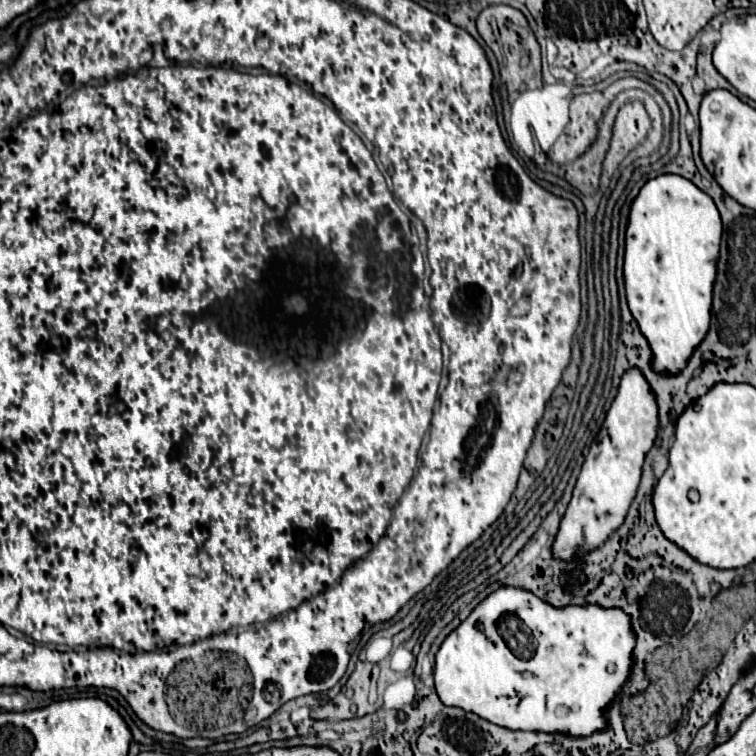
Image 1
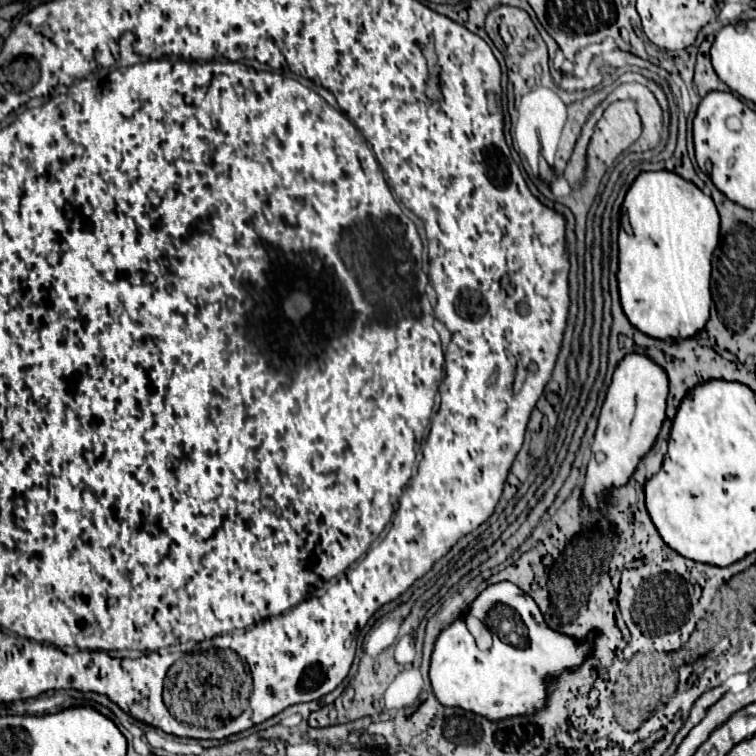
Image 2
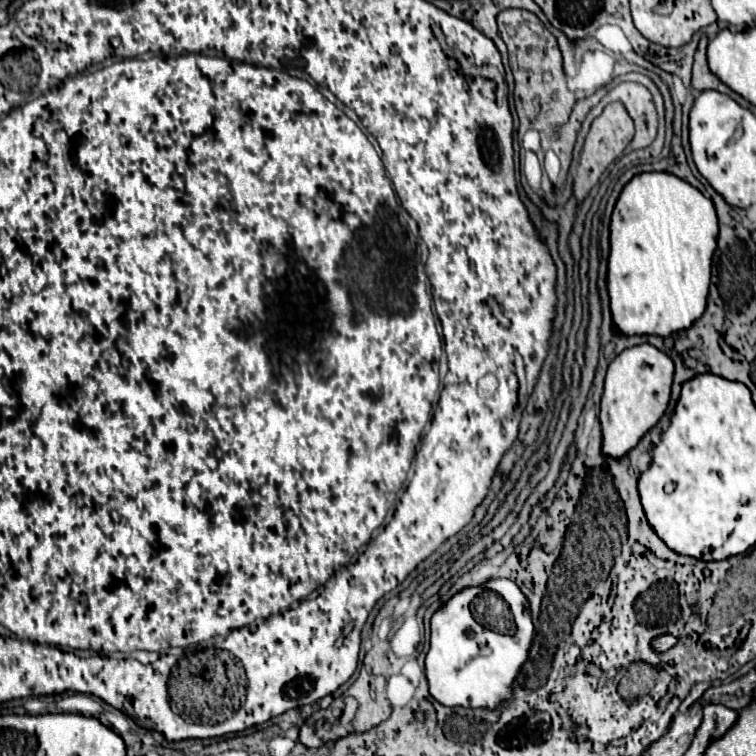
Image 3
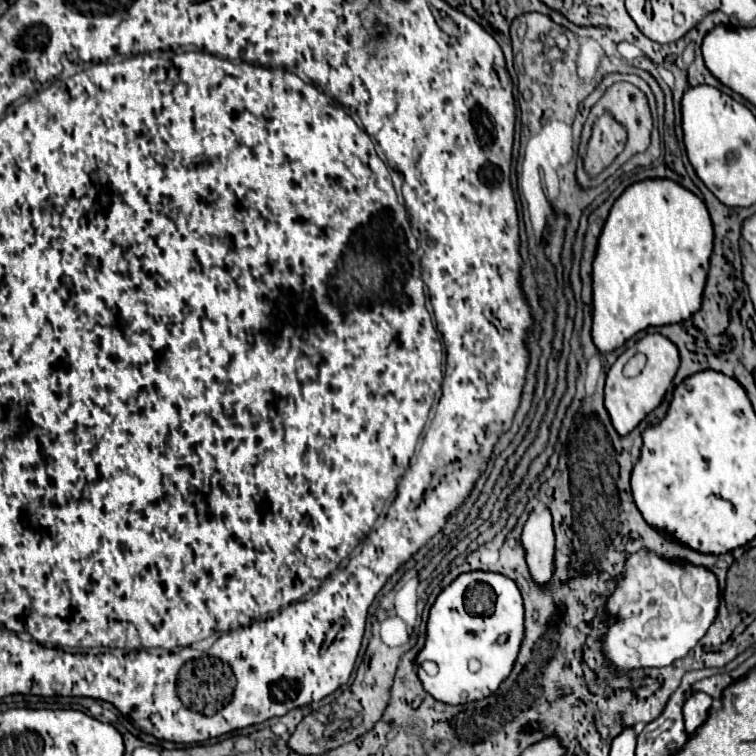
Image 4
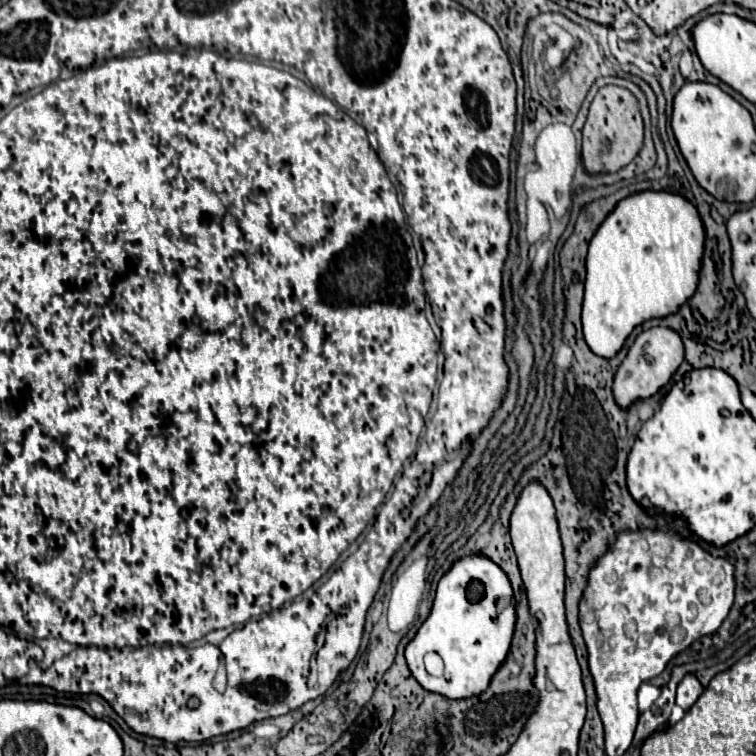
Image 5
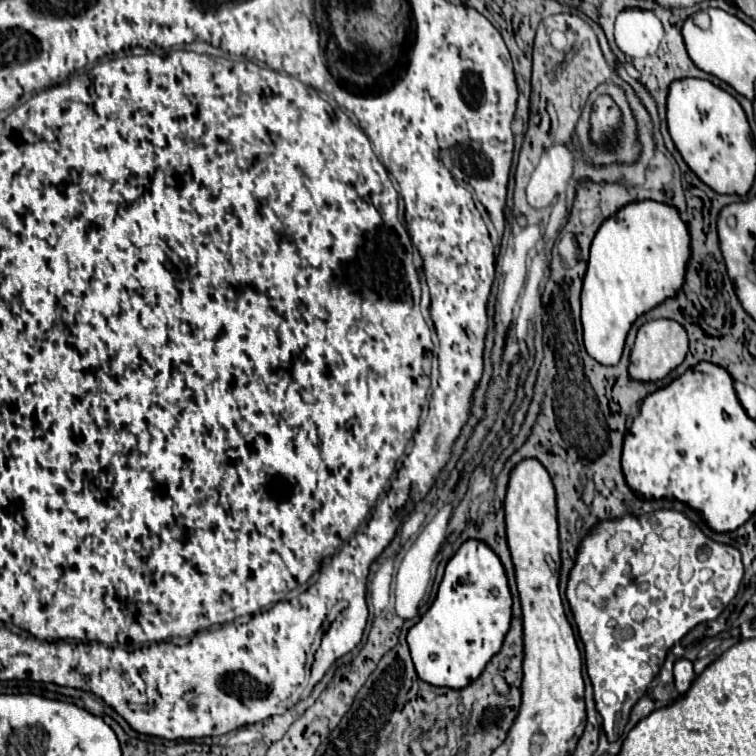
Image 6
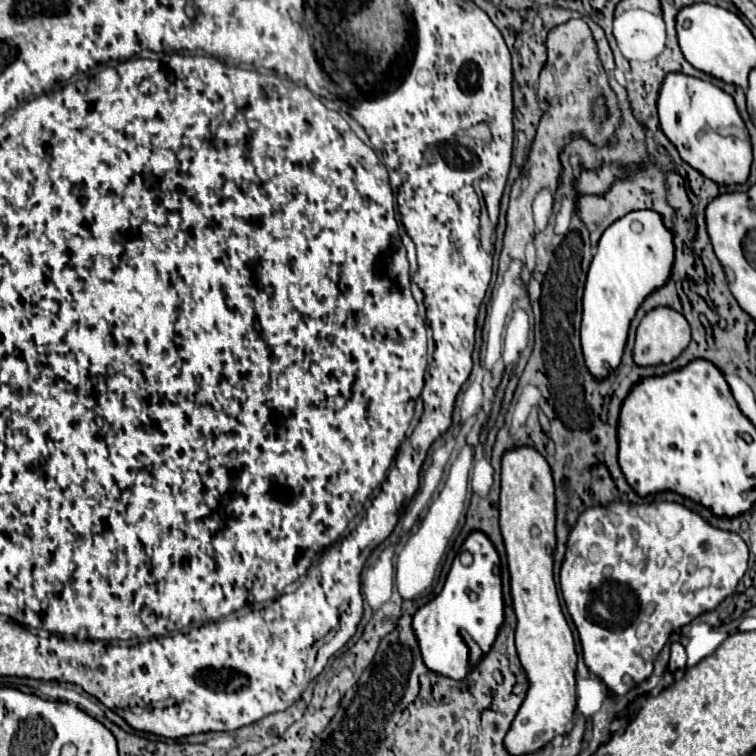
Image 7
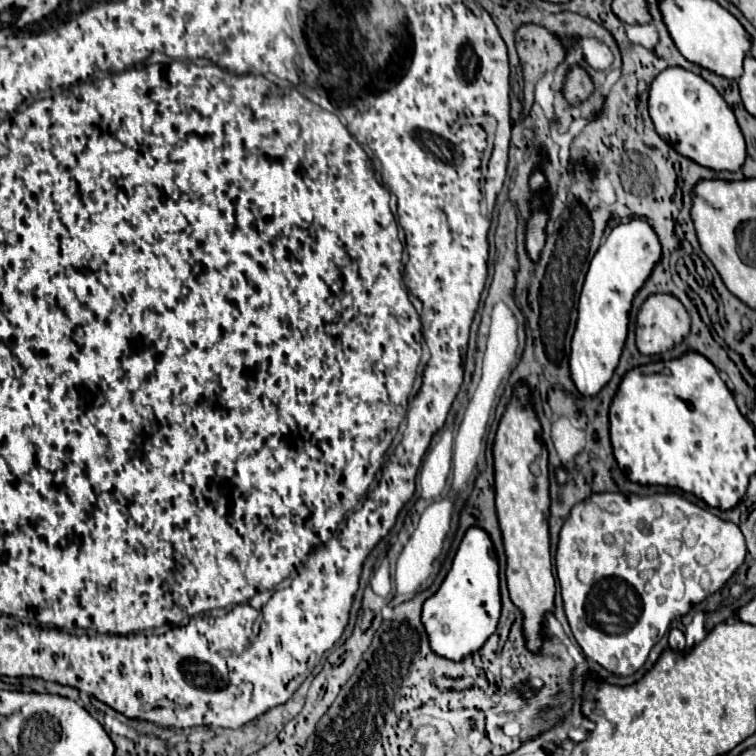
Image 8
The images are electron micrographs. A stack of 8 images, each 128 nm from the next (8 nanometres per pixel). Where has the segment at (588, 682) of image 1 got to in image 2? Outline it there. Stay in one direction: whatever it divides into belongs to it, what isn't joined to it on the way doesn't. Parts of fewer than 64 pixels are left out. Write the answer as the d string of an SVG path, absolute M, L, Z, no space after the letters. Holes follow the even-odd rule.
M498 582L488 586L472 602L470 612L490 612L496 604L506 604L520 614L528 628L528 648L514 648L512 644L506 644L494 636L494 646L482 652L476 648L474 636L470 636L466 622L458 618L454 624L440 632L430 662L430 682L442 706L458 706L492 722L542 710L548 698L546 682L560 678L564 670L578 670L578 666L582 666L582 662L594 652L592 644L598 636L598 632L590 632L584 640L576 640L574 636L552 630L542 618L534 598L530 598L512 582Z

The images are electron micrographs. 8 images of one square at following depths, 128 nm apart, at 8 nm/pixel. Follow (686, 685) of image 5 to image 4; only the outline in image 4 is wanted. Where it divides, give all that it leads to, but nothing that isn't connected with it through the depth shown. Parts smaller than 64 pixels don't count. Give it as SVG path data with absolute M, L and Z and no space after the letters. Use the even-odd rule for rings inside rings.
M704 692L692 694L686 704L684 704L684 722L686 722L686 732L692 738L694 730L698 730L698 726L702 726L702 722L706 722L708 714L712 708L712 698Z

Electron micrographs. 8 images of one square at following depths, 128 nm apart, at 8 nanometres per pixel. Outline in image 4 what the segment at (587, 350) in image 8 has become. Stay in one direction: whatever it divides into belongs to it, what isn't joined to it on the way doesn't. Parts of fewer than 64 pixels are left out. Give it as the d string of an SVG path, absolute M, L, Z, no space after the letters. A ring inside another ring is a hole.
M646 178L628 186L614 202L602 230L594 258L594 324L592 336L600 352L620 348L636 332L648 326L678 324L694 316L702 306L702 292L712 254L712 220L706 204L690 190L668 178Z

